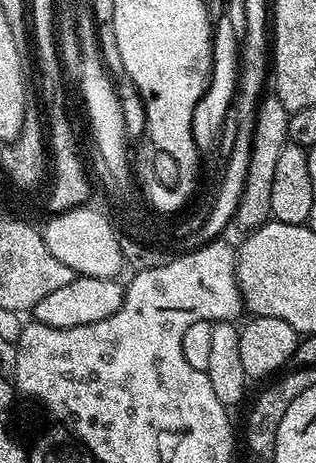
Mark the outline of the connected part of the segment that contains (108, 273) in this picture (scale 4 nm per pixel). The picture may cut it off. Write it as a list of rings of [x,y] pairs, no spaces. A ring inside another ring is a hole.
[[[91,206],[73,208],[67,212],[51,215],[46,228],[41,229],[48,250],[52,250],[52,258],[60,258],[64,266],[68,266],[79,276],[92,278],[115,279],[118,271],[124,268],[124,257],[121,252],[119,233],[112,220]]]

